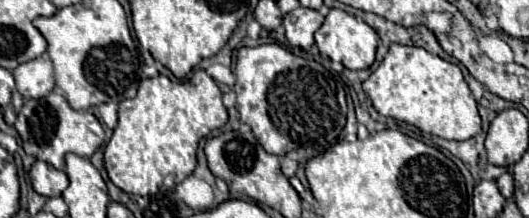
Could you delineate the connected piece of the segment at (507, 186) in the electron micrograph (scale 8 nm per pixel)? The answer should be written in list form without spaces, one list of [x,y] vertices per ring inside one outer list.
[[[505,172],[505,174],[501,174],[497,178],[497,186],[499,186],[499,190],[501,190],[501,194],[505,198],[511,198],[513,196],[513,176],[509,172]]]

